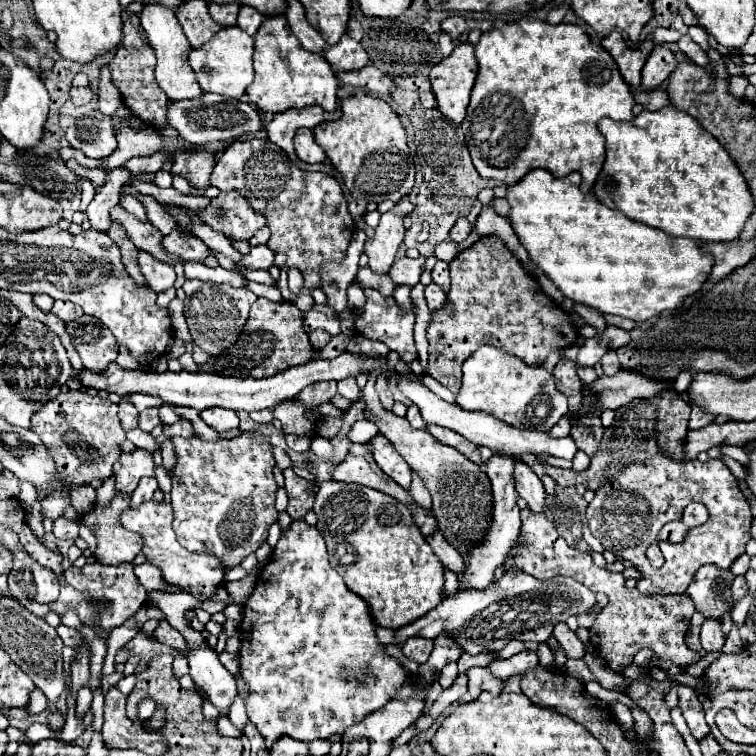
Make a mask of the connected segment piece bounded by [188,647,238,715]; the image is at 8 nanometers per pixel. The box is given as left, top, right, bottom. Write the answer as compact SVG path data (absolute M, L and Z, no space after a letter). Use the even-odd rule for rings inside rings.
M210 647L192 649L188 665L190 677L200 689L204 689L210 703L220 711L220 715L228 715L238 695L238 687L232 673L218 661L218 655Z

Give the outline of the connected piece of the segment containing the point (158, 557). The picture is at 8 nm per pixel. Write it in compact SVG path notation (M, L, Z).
M146 501L142 503L138 509L126 509L120 515L120 523L124 527L128 527L130 531L142 535L144 539L144 549L142 553L146 555L146 561L156 565L164 579L172 585L180 585L184 589L188 589L192 595L198 597L198 601L204 601L206 597L210 597L212 593L216 593L216 587L222 585L222 577L224 577L224 567L220 565L220 561L214 555L200 555L200 553L190 553L188 549L184 549L172 529L172 507L170 503L162 501Z

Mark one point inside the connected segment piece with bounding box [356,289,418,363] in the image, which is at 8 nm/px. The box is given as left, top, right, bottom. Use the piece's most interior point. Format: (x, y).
(382, 319)

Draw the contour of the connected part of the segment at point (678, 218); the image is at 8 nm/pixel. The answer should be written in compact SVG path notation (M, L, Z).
M664 107L660 111L642 111L638 117L634 117L632 121L612 121L608 117L600 119L598 121L598 127L600 127L600 133L606 137L606 161L604 161L604 167L592 187L592 193L594 197L610 207L610 209L616 209L616 211L622 211L626 217L634 219L634 221L640 221L644 225L650 225L650 227L656 227L656 229L662 229L666 231L668 235L672 237L692 237L696 241L702 241L702 243L710 243L710 241L736 241L744 223L748 221L750 213L752 213L752 191L748 191L748 183L744 183L744 175L740 175L740 169L732 163L732 157L724 151L724 147L720 145L720 141L714 139L714 135L710 135L696 119L692 119L690 115L678 111L678 109L672 109L672 107Z

